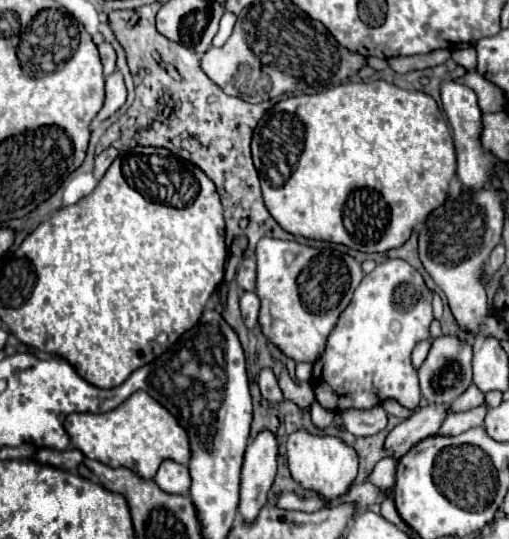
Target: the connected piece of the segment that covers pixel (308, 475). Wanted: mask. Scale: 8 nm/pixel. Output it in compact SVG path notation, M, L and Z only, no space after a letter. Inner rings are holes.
M297 430L287 438L287 462L293 480L305 490L317 490L321 496L333 500L351 488L357 476L357 452L337 436L315 436L307 430Z

